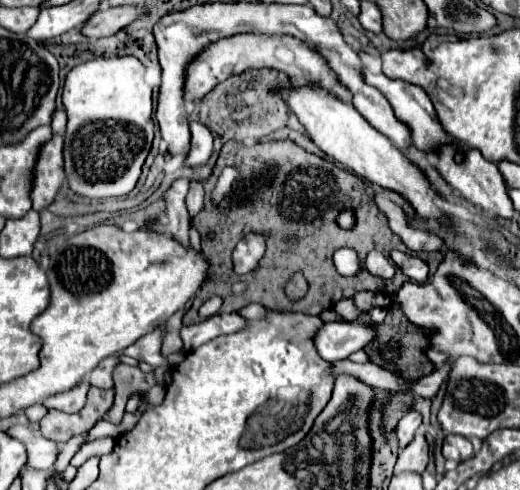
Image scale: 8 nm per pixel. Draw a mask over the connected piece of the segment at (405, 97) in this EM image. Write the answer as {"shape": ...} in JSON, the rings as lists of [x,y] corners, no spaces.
{"shape":[[[362,66],[362,78],[364,78],[366,84],[374,86],[376,90],[380,90],[380,92],[386,96],[386,100],[392,104],[396,116],[410,126],[416,148],[420,148],[420,150],[424,150],[424,152],[434,152],[434,150],[438,150],[438,146],[442,146],[444,142],[450,142],[448,134],[444,134],[444,130],[442,130],[442,126],[440,126],[440,122],[438,122],[438,118],[436,118],[436,112],[434,112],[434,108],[432,108],[432,102],[430,102],[428,94],[426,94],[420,86],[408,84],[408,82],[404,82],[404,80],[392,80],[392,78],[388,78],[388,76],[384,76],[384,74],[372,74],[372,72],[370,72],[368,68],[364,68],[364,66]]]}

